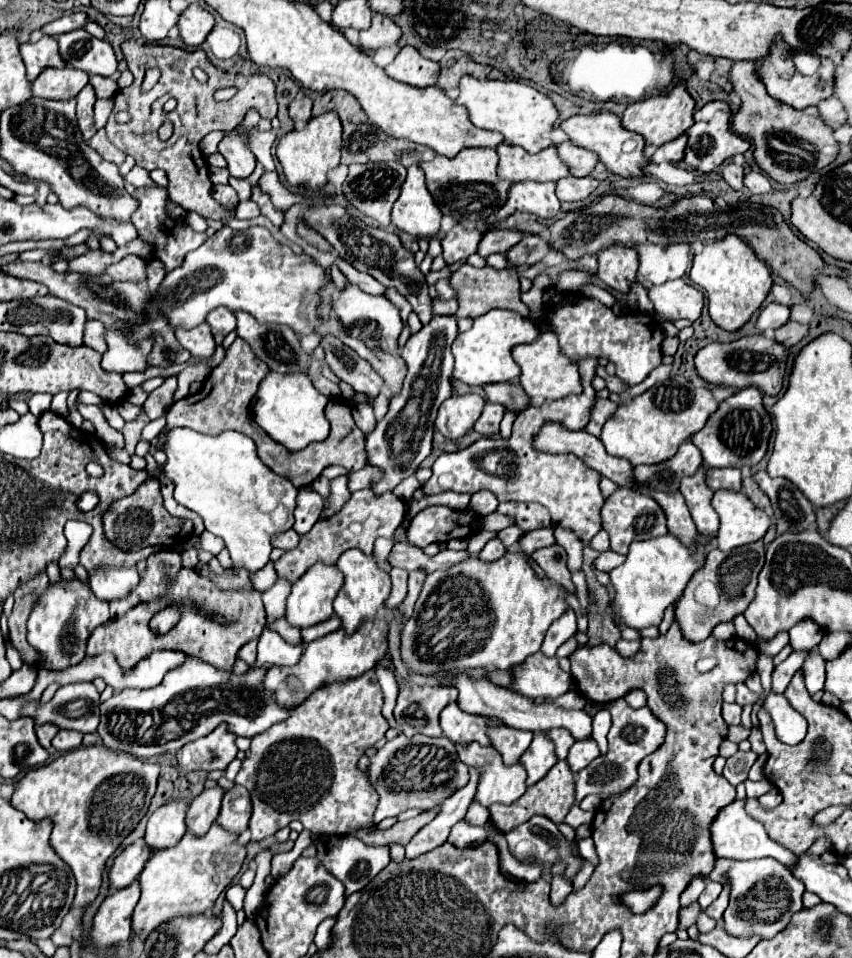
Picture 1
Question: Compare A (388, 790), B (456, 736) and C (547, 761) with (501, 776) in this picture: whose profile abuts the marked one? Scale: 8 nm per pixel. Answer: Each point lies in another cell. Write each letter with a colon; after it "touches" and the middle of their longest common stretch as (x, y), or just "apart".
A: touches (460, 758)
B: touches (472, 742)
C: touches (526, 772)

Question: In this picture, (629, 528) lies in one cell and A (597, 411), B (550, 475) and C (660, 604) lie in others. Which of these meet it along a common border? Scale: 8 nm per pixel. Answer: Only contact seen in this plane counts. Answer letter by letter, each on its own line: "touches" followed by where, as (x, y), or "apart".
A: apart
B: touches (600, 514)
C: touches (645, 540)

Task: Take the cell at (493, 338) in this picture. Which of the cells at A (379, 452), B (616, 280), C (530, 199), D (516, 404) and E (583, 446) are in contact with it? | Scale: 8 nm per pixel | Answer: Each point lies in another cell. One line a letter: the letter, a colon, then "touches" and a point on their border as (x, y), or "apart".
A: touches (453, 355)
B: apart
C: apart
D: touches (500, 382)
E: apart

